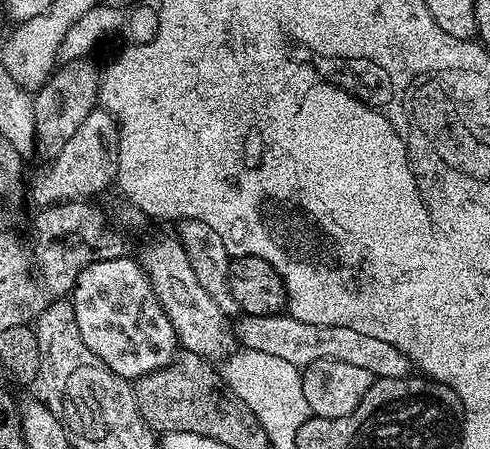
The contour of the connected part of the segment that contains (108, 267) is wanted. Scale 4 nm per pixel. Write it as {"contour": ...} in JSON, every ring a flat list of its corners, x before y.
{"contour":[[135,257,98,260,98,264,82,268,72,289,70,301,76,323,82,332,82,340,86,340,86,348,90,348,90,352,94,352,94,356,103,360,106,368,110,368,118,376,135,380,156,369,164,368,177,357,178,343,174,328,170,324,170,316,166,316,154,288]]}

